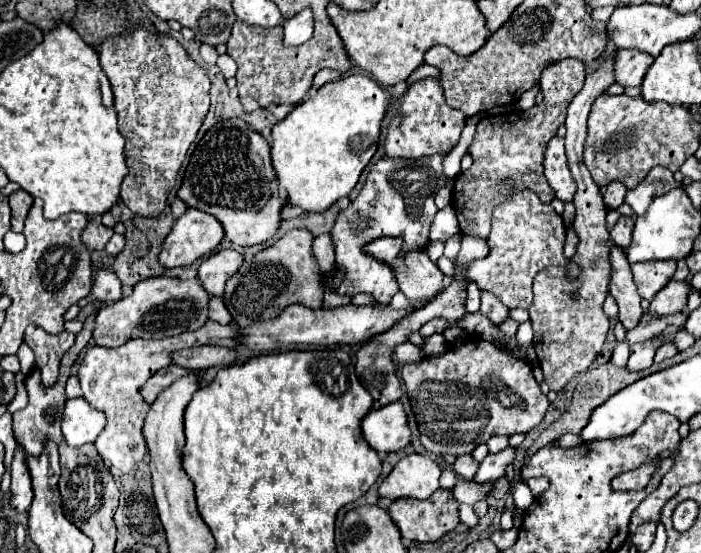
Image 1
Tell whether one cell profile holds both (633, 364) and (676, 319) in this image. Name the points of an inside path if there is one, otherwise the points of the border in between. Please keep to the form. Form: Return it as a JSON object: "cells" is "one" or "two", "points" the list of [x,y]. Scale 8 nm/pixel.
{"cells":"two","points":[[629,347],[650,340],[656,334],[663,332],[666,326],[674,325],[679,326],[681,329]]}

